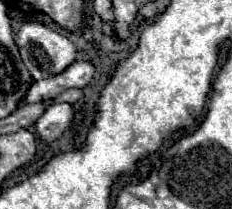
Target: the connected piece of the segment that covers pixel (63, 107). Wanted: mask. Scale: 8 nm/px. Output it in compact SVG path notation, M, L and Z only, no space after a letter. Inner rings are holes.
M54 103L34 123L34 129L36 129L34 133L40 141L52 143L68 131L68 127L72 123L72 117L74 117L74 113L72 113L72 107L68 103Z

